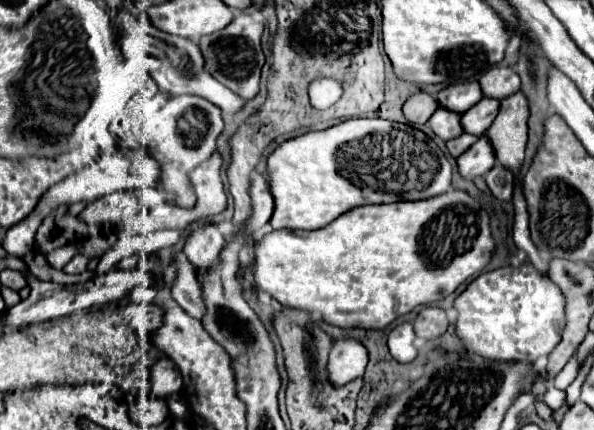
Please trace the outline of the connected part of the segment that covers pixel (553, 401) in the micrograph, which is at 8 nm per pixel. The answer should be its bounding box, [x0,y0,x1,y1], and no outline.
[542,386,564,410]

